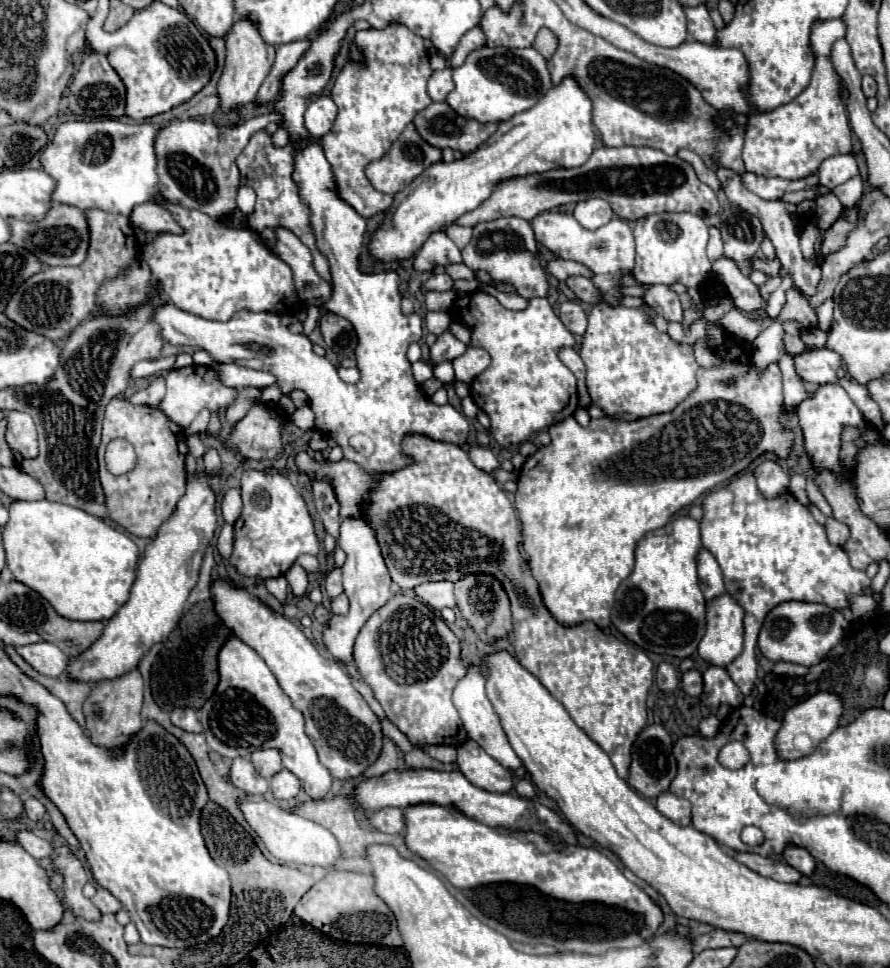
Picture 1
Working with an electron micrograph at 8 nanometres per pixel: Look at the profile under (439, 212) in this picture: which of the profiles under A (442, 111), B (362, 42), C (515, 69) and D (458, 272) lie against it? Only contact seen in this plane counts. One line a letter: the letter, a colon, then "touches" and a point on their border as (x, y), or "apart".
A: touches (484, 141)
B: touches (391, 205)
C: touches (529, 108)
D: apart

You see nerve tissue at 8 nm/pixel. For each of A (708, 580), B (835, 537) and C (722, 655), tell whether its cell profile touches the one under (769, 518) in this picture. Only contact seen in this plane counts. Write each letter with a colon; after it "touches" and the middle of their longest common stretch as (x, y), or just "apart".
A: touches (719, 567)
B: touches (828, 539)
C: touches (742, 624)

